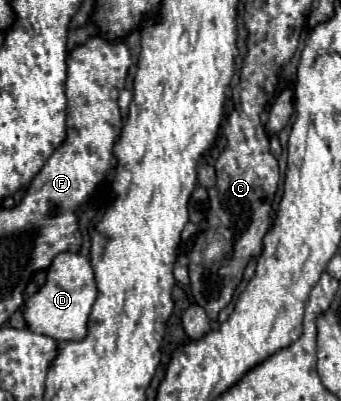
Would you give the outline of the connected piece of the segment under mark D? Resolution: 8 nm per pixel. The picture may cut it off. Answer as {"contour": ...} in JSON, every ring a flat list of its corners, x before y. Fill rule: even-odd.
{"contour":[[62,252,54,258,50,268,46,270,46,284,24,302,22,316,32,332,50,336,58,342,82,340,86,336,86,322,94,300,96,300,96,282,90,260,82,254]]}

